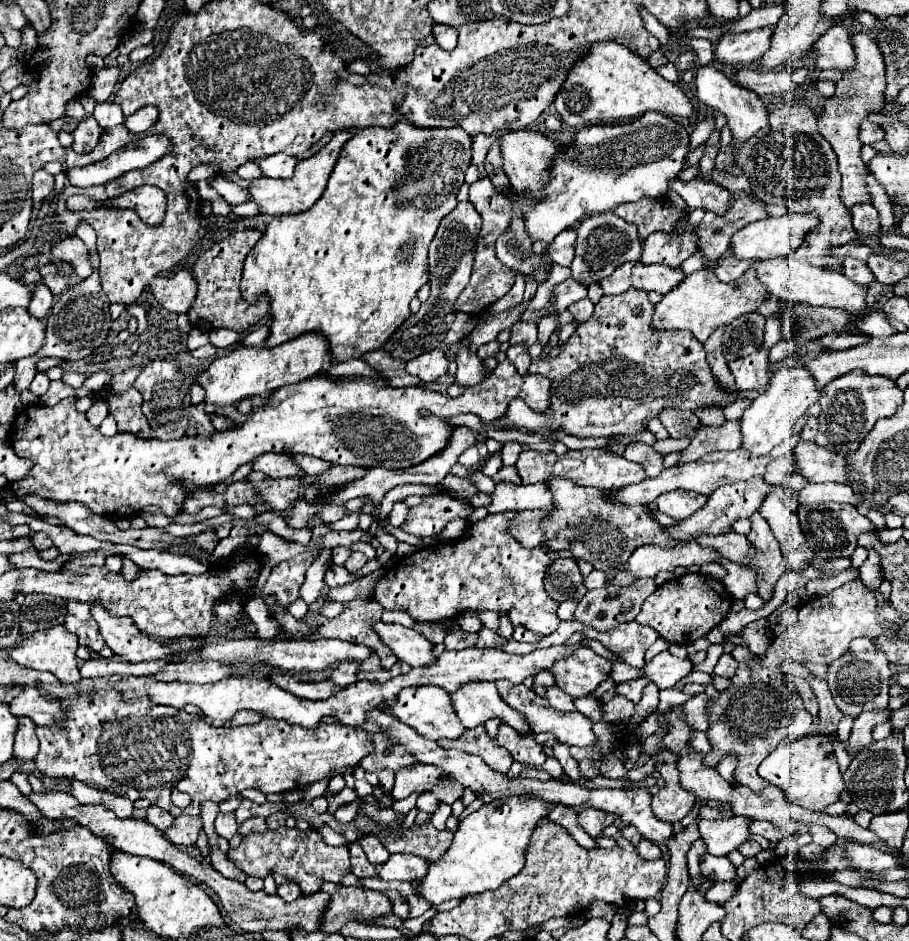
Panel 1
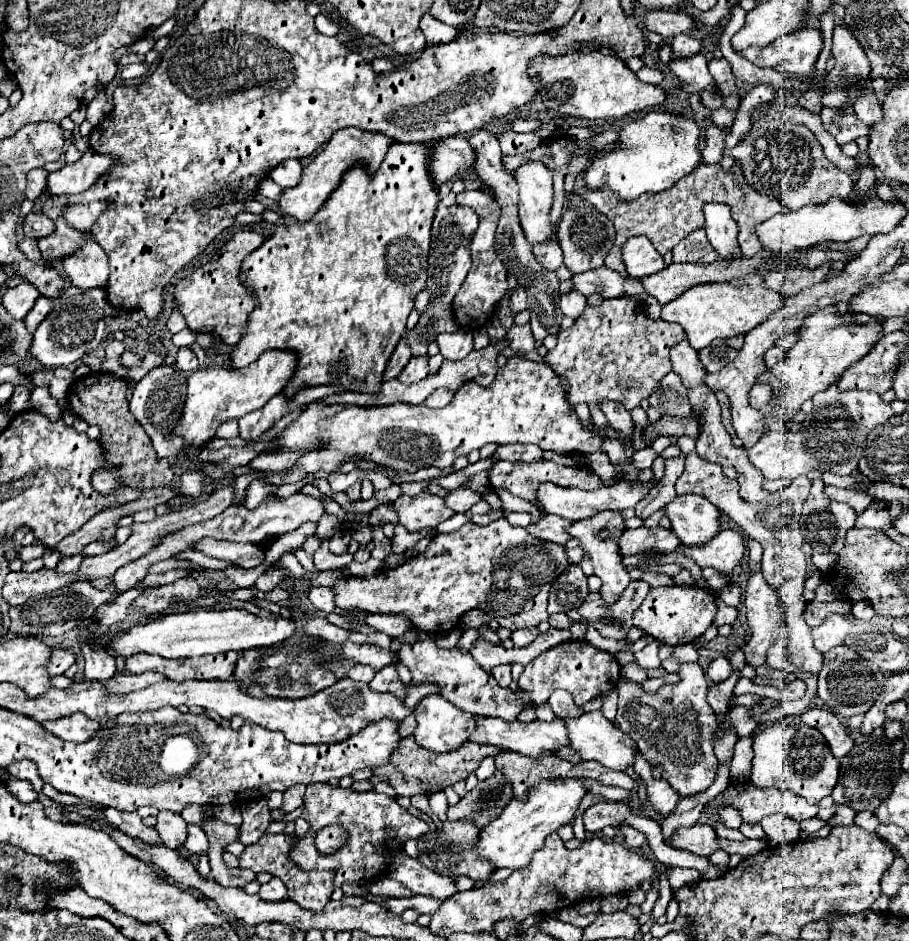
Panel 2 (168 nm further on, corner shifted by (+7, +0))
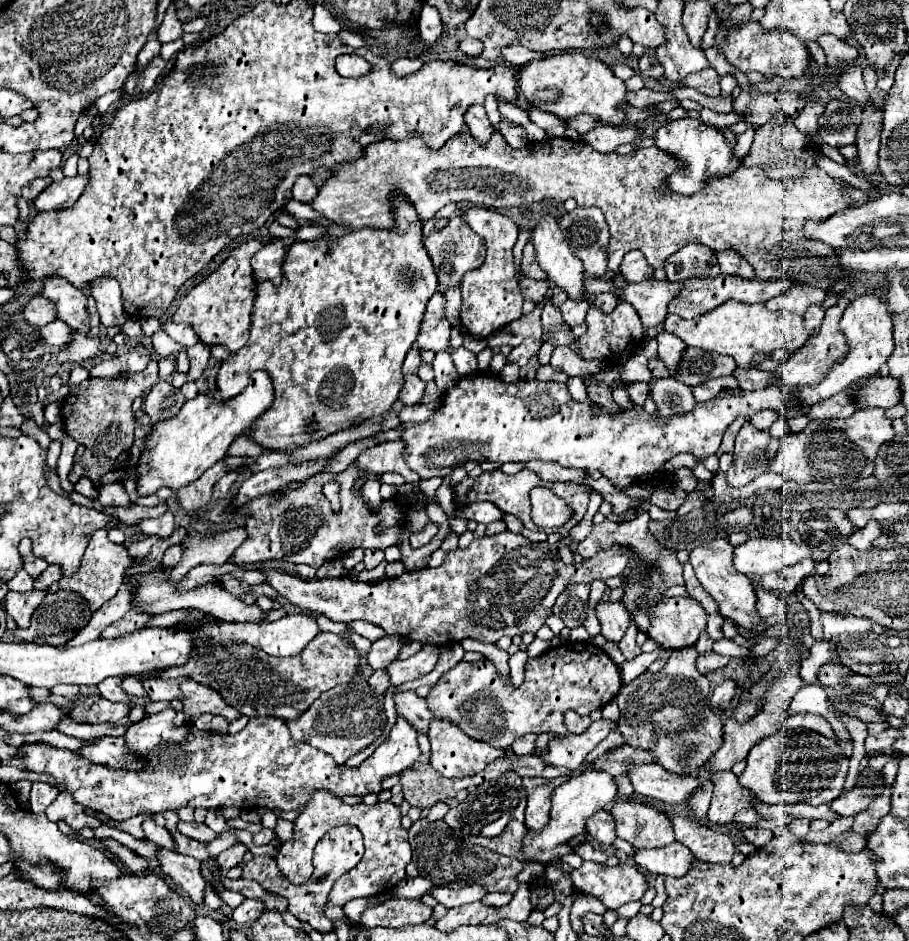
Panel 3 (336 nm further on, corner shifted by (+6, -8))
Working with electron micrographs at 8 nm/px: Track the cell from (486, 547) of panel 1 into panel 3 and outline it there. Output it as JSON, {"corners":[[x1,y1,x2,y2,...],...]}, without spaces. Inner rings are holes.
{"corners":[[504,530,480,540,474,538,468,548,446,552,438,568,426,566,374,584,350,580,348,576,302,580,276,568,262,568,260,572,266,576,266,584,276,588,280,596,286,596,304,610,326,614,334,622,366,620,382,626,386,634,400,634,420,644,446,646,468,636,482,642,496,642,502,636,512,638,524,632,538,632,552,614,558,594,568,584,620,576,632,558,636,558,632,548,614,544,590,560,564,564,554,544,530,542,522,534]]}

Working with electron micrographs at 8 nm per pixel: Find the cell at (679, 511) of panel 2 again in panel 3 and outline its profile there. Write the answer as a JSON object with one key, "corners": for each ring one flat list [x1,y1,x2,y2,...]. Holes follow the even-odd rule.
{"corners":[[714,538,710,544,702,544,690,552,690,564,694,566,698,582,704,586,704,590,720,604,720,614,732,618,736,624,754,630,756,634,764,632,764,620,756,614,756,594,752,588,752,582,748,576,738,574,732,568,732,544,728,538]]}

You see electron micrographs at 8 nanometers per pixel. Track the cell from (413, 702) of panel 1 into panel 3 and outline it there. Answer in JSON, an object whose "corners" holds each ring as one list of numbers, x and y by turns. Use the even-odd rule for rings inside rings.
{"corners":[[434,718,430,722,428,738,430,738,430,756,432,756,430,762,432,762,432,768,438,770,446,778,472,776,472,774,480,772,488,762,504,756,504,750,492,748,488,742,480,742,480,740,474,740,474,738,466,736,466,732,460,726,456,726,454,722,450,722,450,720,440,720,440,718,436,720]]}

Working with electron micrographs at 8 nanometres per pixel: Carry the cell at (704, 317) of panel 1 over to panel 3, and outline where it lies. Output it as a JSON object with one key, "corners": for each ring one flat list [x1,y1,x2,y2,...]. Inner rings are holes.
{"corners":[[728,300,718,308,696,316,694,320,686,320,680,316,668,316,664,320,664,330,676,334,686,342,686,346,694,346,706,352,728,354,736,360,738,366,748,366,756,352,774,352,778,348,786,348,794,352,804,346,810,334,804,330,802,316,792,312,774,312,764,304,740,304,736,300]]}

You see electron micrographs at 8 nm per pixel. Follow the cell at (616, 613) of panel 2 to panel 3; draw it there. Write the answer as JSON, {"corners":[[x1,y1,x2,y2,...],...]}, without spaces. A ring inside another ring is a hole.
{"corners":[[630,622,630,626,628,626,624,638,618,642,618,648,622,650,622,654,626,656,626,660,632,660,634,656,638,656,638,654,642,652,642,650,638,648,638,644,636,644,636,634,638,634,638,626]]}

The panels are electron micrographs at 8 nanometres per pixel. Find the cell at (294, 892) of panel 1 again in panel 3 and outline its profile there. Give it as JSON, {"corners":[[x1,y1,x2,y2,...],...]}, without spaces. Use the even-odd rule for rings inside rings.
{"corners":[[246,898,238,908,234,908,232,912,232,920,236,924,250,924,256,918,260,918,260,914,266,910,264,902,258,898]]}

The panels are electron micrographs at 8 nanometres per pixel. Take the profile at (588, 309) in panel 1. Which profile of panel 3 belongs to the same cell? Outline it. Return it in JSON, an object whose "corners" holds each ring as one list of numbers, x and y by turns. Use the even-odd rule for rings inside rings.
{"corners":[[568,298,562,306,560,306,560,312,566,320,568,326,578,326,584,322,584,316,590,308,590,302,588,300,574,300,574,298]]}

